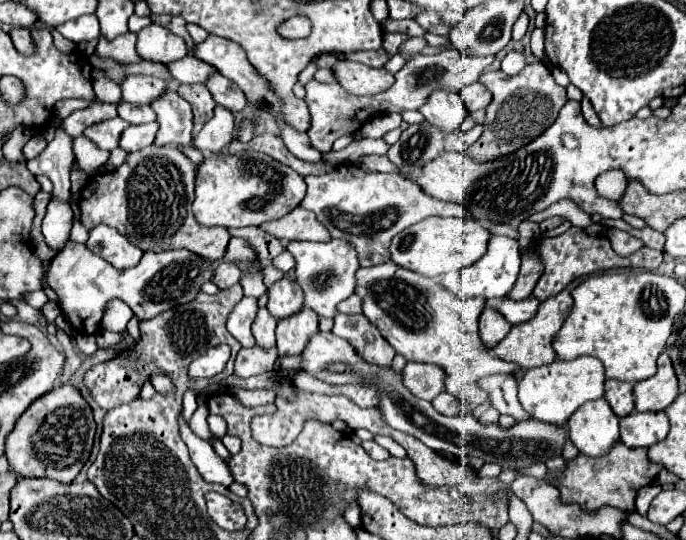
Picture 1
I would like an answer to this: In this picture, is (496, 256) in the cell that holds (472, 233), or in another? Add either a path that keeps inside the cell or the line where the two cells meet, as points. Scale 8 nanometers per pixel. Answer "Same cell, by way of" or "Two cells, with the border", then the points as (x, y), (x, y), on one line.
Two cells, with the border (462, 268), (471, 266), (486, 254), (488, 242), (492, 235)

